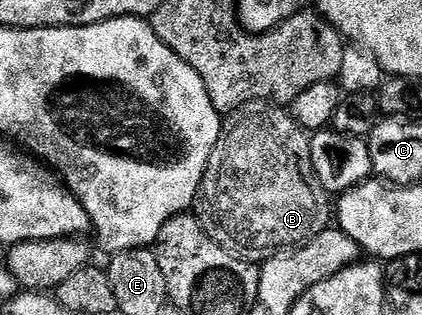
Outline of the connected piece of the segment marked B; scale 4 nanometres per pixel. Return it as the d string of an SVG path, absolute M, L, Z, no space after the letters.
M264 100L245 104L232 120L219 134L220 141L211 154L201 188L197 191L195 215L205 233L231 255L254 262L267 261L323 234L331 224L331 196L315 174L310 133L298 126L292 111Z

